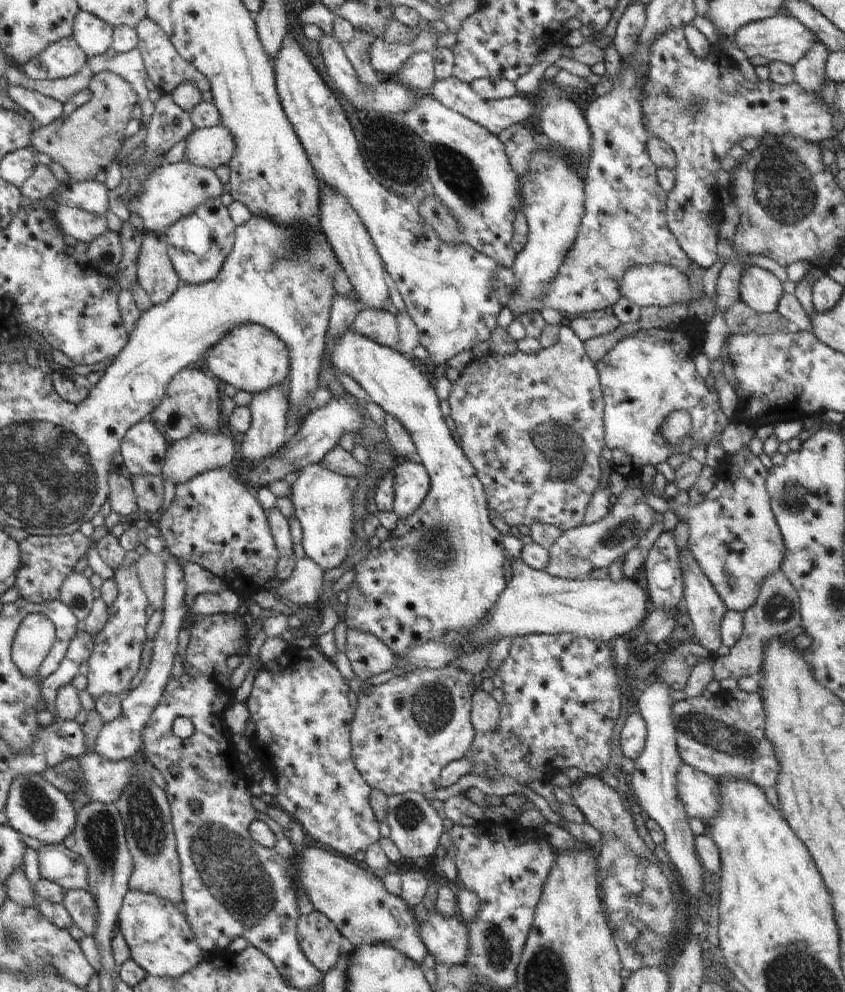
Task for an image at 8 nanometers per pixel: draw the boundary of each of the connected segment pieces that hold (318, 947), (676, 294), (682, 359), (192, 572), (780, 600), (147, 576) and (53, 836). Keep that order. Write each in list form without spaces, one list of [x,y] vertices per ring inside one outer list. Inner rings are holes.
[[[321,912],[300,915],[297,939],[302,954],[323,974],[337,968],[343,953],[353,946]]]
[[[652,263],[626,269],[619,282],[619,291],[642,307],[671,307],[692,301],[687,276],[670,265]]]
[[[688,320],[682,329],[676,331],[639,329],[636,334],[621,338],[602,360],[595,362],[603,390],[605,445],[612,450],[612,454],[614,454],[614,446],[618,446],[630,456],[630,462],[633,462],[636,467],[644,463],[656,465],[671,458],[672,454],[682,452],[690,454],[692,447],[698,443],[708,445],[714,434],[723,432],[730,423],[731,420],[722,413],[718,393],[714,389],[711,392],[707,388],[706,378],[700,377],[694,367],[694,358],[701,352],[700,330],[702,330],[702,323],[698,320]],[[674,411],[686,411],[691,418],[691,435],[680,445],[667,443],[661,433],[661,424]]]
[[[187,562],[183,566],[183,571],[186,583],[186,608],[192,608],[196,596],[200,596],[200,594],[224,592],[227,589],[223,581],[196,563]]]
[[[778,569],[769,574],[761,582],[761,589],[754,604],[743,612],[743,633],[741,639],[733,646],[730,653],[723,657],[713,659],[713,676],[716,681],[722,678],[757,676],[761,671],[763,646],[772,637],[780,637],[789,630],[801,626],[799,613],[799,598],[795,588],[787,576]]]
[[[148,553],[135,562],[137,575],[148,602],[154,610],[163,610],[165,597],[165,561],[160,554]]]
[[[41,773],[14,777],[3,812],[8,818],[8,825],[14,830],[49,845],[58,845],[66,836],[73,834],[76,824],[76,810],[73,804]]]

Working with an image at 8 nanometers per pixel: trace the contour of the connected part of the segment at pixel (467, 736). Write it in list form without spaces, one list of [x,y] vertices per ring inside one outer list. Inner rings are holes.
[[[453,665],[439,669],[417,669],[394,677],[387,683],[361,685],[349,737],[354,766],[368,786],[388,797],[409,792],[426,796],[427,792],[440,788],[440,772],[450,762],[467,756],[475,735],[470,714],[476,691],[472,678],[470,673]]]

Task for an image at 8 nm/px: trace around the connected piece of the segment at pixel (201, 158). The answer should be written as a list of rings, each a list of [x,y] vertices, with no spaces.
[[[220,124],[215,127],[195,128],[187,136],[183,156],[189,163],[214,170],[220,164],[228,164],[234,151],[234,139]]]

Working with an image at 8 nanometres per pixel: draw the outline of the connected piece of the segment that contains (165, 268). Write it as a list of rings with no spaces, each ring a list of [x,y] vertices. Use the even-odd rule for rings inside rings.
[[[146,232],[137,260],[137,282],[154,305],[170,300],[182,284],[167,253],[164,233]]]

